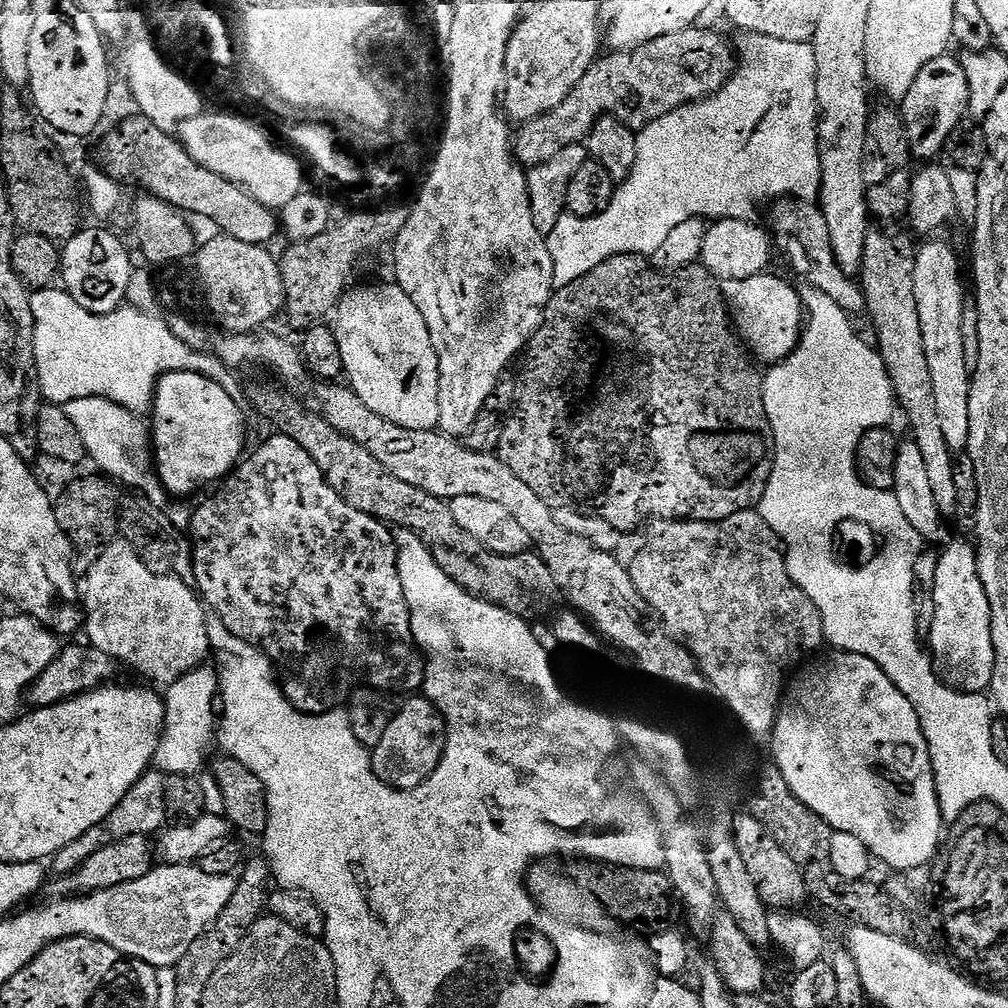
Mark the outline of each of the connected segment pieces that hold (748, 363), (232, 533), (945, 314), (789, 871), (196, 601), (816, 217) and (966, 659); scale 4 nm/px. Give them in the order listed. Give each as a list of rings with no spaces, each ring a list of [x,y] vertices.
[[[633,252],[606,258],[606,262],[594,266],[590,274],[553,291],[550,302],[544,307],[544,321],[526,345],[527,356],[524,389],[519,389],[516,406],[504,424],[498,455],[553,509],[577,507],[610,522],[610,526],[622,534],[628,534],[639,524],[644,526],[654,520],[705,520],[717,524],[739,512],[753,511],[766,494],[776,461],[776,438],[764,405],[762,372],[734,331],[721,281],[699,263],[677,268],[669,274],[652,267],[649,257],[635,256]]]
[[[272,434],[265,444],[258,445],[251,452],[252,449],[228,473],[223,483],[215,489],[217,492],[192,514],[192,572],[200,583],[198,592],[203,603],[216,612],[218,618],[222,618],[222,622],[226,622],[226,630],[230,630],[230,634],[250,642],[267,654],[282,681],[288,701],[297,710],[306,712],[309,716],[321,716],[323,712],[331,712],[347,705],[350,690],[361,686],[377,688],[379,692],[389,694],[419,693],[424,687],[426,661],[412,633],[412,619],[400,577],[393,529],[370,514],[362,514],[362,510],[354,510],[354,506],[346,503],[334,490],[334,486],[326,482],[322,470],[318,470],[318,462],[314,462],[314,458],[310,458],[310,454],[306,454],[306,450],[302,450],[302,446],[294,442],[294,438]]]
[[[928,238],[916,249],[916,261],[914,262],[914,299],[918,301],[918,322],[922,322],[922,342],[926,346],[926,363],[930,365],[930,375],[934,382],[934,395],[938,405],[938,414],[942,417],[942,431],[946,438],[946,446],[954,454],[960,454],[968,447],[970,438],[970,386],[972,385],[972,373],[970,371],[970,344],[964,341],[964,288],[966,292],[966,280],[960,277],[960,256],[941,238]]]
[[[737,815],[734,820],[734,835],[754,882],[758,882],[758,894],[762,894],[762,902],[768,909],[792,912],[803,909],[803,904],[809,903],[808,887],[802,878],[802,870],[798,870],[790,854],[786,854],[786,850],[782,850],[782,846],[774,842],[774,834],[770,834],[770,830],[766,830],[766,826],[762,826],[756,816]]]
[[[113,542],[104,545],[104,549],[100,551],[99,556],[95,560],[91,561],[89,568],[92,569],[88,572],[88,581],[85,584],[83,581],[82,584],[82,608],[86,621],[86,632],[88,628],[86,640],[91,647],[102,650],[102,654],[106,654],[112,660],[119,662],[123,667],[125,664],[126,667],[133,668],[136,672],[141,672],[146,679],[153,680],[153,682],[148,681],[153,685],[161,684],[161,686],[178,682],[178,678],[182,678],[182,674],[201,667],[207,661],[204,659],[209,659],[210,649],[208,646],[208,635],[206,634],[206,622],[204,621],[205,605],[202,603],[201,597],[193,589],[192,593],[178,577],[172,576],[173,574],[161,574],[147,568],[142,562],[142,558],[138,558],[138,554],[127,542]]]
[[[781,198],[771,205],[774,244],[784,251],[788,264],[804,279],[809,288],[822,290],[828,298],[834,298],[838,306],[849,314],[863,313],[867,309],[864,290],[859,283],[838,262],[834,254],[834,246],[830,244],[830,226],[826,226],[826,218],[822,214],[819,203],[811,200]]]
[[[971,539],[952,540],[939,553],[938,578],[934,586],[934,626],[926,637],[932,643],[930,655],[934,661],[936,674],[943,684],[948,684],[958,692],[984,694],[992,687],[994,678],[994,642],[992,641],[992,615],[982,578],[978,574],[976,550]]]

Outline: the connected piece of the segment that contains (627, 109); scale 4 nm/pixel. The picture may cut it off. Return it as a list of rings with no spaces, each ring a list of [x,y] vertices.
[[[693,26],[686,30],[678,30],[674,34],[662,34],[662,38],[654,38],[652,42],[646,42],[637,48],[630,48],[626,52],[609,51],[607,54],[601,55],[596,63],[590,66],[590,70],[586,70],[586,74],[582,74],[582,82],[578,82],[578,86],[574,86],[574,90],[570,90],[570,95],[566,98],[566,102],[562,102],[562,106],[558,106],[554,110],[550,110],[544,116],[539,116],[533,120],[525,120],[519,125],[518,131],[514,136],[514,151],[516,159],[525,166],[535,166],[542,162],[550,162],[550,158],[554,158],[554,154],[558,154],[558,150],[562,150],[566,146],[574,146],[575,144],[584,144],[588,135],[592,132],[593,126],[604,116],[612,116],[615,120],[620,120],[624,125],[633,130],[639,130],[650,126],[650,122],[658,122],[658,118],[662,118],[666,114],[670,114],[674,110],[678,110],[687,104],[695,104],[698,100],[707,100],[713,96],[718,90],[722,90],[733,74],[736,73],[738,67],[738,52],[732,44],[720,32],[711,32],[708,28],[700,28],[701,26]]]

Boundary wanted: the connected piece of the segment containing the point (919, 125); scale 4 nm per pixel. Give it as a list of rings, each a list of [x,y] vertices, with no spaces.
[[[945,54],[922,66],[922,74],[914,78],[910,94],[906,94],[902,101],[902,115],[913,157],[920,162],[935,161],[936,155],[947,149],[952,131],[960,127],[962,118],[968,116],[966,70],[962,70],[955,55]]]

